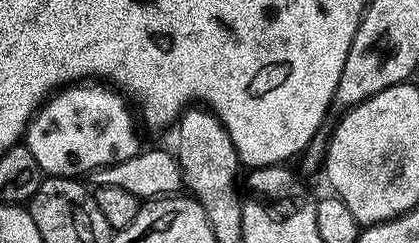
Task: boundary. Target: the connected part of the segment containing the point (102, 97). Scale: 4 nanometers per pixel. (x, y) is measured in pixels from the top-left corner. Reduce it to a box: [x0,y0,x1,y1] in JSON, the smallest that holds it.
[27,82,143,174]

